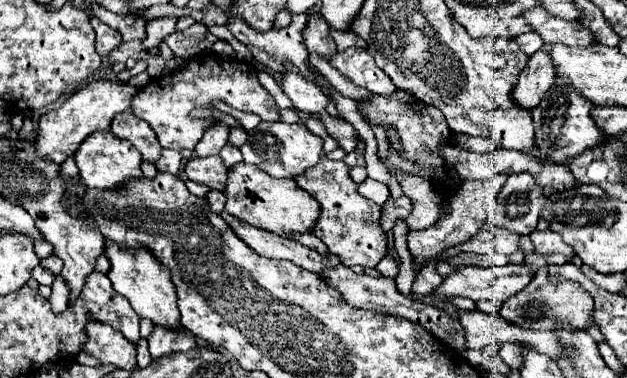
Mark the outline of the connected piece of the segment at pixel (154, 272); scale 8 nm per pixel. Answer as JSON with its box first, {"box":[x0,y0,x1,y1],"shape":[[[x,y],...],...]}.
{"box":[104,241,184,331],"shape":[[[106,241],[104,255],[112,263],[112,267],[108,271],[108,279],[112,281],[116,293],[124,295],[130,301],[132,309],[142,319],[150,319],[154,325],[174,329],[174,331],[184,329],[180,323],[178,307],[176,307],[176,291],[172,291],[172,281],[168,279],[168,271],[164,271],[164,267],[160,267],[160,263],[156,263],[154,255],[148,255],[148,251],[144,251],[144,247],[138,247],[136,251],[138,253],[124,253],[124,247],[116,247],[114,243]]]}

